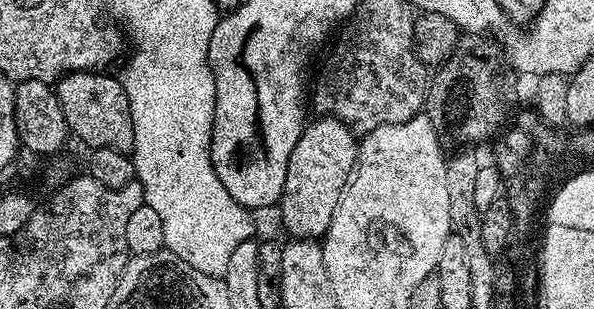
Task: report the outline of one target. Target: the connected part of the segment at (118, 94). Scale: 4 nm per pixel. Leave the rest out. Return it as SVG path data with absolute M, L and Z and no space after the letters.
M104 70L69 72L55 81L56 96L60 99L62 114L68 123L69 133L85 144L85 149L109 148L115 152L131 153L134 146L134 122L130 102L119 79Z

